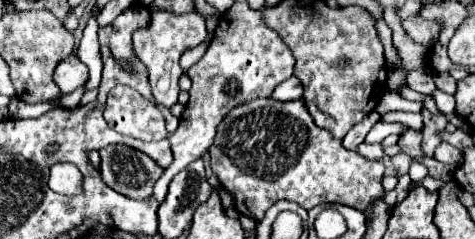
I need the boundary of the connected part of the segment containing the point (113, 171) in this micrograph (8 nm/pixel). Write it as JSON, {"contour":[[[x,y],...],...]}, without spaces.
{"contour":[[[106,146],[100,150],[100,174],[106,186],[134,198],[146,200],[162,176],[162,168],[140,150],[128,146]]]}

